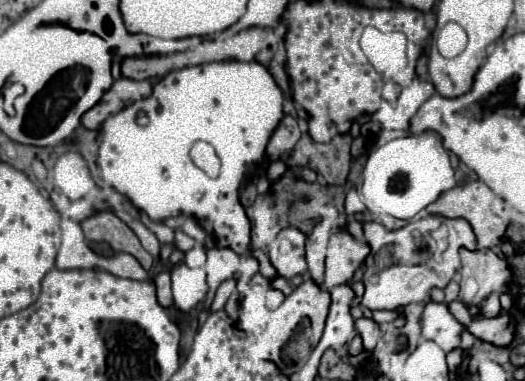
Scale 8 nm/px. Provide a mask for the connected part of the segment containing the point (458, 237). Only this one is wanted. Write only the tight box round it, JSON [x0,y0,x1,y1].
[443,219,475,253]

